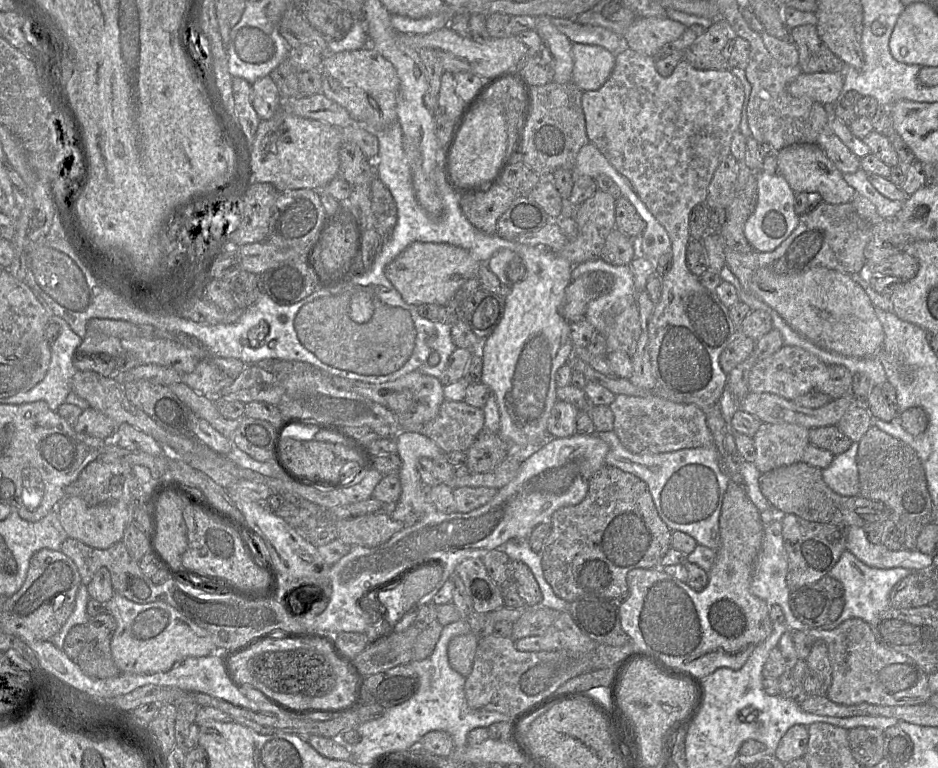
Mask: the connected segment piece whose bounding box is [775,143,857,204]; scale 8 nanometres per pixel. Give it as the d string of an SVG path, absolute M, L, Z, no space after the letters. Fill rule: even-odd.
M793 144L775 152L780 175L784 177L795 192L816 192L823 202L844 204L851 202L857 195L853 187L848 185L843 174L830 161L817 144Z

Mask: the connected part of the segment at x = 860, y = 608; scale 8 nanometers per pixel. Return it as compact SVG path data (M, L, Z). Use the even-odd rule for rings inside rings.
M846 549L836 565L827 574L841 582L844 588L843 599L845 606L840 617L820 629L834 629L842 622L851 618L860 618L867 623L874 622L875 619L890 607L890 594L896 584L907 577L912 571L906 568L879 569L866 565L853 553Z

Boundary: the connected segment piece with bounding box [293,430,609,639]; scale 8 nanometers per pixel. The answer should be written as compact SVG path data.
M401 430L395 437L397 444L397 454L401 459L401 467L398 476L401 484L401 494L392 512L392 519L403 521L412 511L421 513L421 519L414 524L406 526L395 533L385 543L376 547L364 547L350 545L350 551L338 562L329 566L323 571L317 580L317 586L321 589L310 589L313 593L307 592L303 595L306 600L311 601L307 611L297 611L293 614L296 620L304 624L307 632L328 632L336 634L339 632L357 632L369 639L368 632L373 626L373 612L368 612L358 603L358 597L365 592L377 592L381 586L387 586L391 578L409 570L428 560L435 559L442 566L442 576L435 585L436 588L429 593L420 603L419 608L432 601L436 593L441 589L445 582L450 578L455 567L464 559L480 558L494 549L502 547L511 539L529 539L533 529L544 522L550 522L551 517L557 510L577 505L586 497L589 489L591 477L605 465L605 457L608 453L608 444L595 434L574 433L568 437L548 438L539 449L531 456L521 462L516 477L507 485L497 490L496 495L485 505L472 510L468 513L445 514L439 512L431 503L427 487L421 481L417 465L421 458L435 459L443 456L443 451L428 437L416 433Z

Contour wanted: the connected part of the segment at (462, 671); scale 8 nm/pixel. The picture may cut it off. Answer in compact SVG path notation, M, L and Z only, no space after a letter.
M469 632L453 637L448 644L449 664L452 669L464 677L468 677L472 671L479 641L479 637Z

